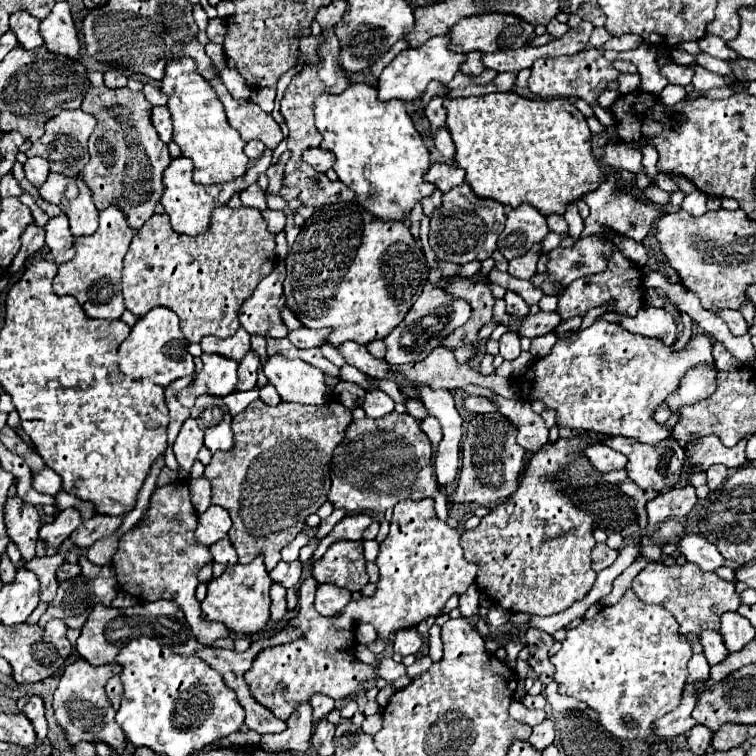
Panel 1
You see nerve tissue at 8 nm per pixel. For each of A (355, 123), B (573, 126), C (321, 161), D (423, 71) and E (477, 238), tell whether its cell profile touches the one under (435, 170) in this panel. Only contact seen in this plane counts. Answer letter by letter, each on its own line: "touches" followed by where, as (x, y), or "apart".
A: touches (426, 179)
B: touches (461, 169)
C: apart
D: apart
E: touches (454, 187)

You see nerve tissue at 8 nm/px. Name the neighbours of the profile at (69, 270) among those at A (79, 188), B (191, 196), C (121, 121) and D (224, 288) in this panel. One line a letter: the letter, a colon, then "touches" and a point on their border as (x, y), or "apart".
A: touches (94, 231)
B: apart
C: touches (124, 214)
D: touches (122, 269)

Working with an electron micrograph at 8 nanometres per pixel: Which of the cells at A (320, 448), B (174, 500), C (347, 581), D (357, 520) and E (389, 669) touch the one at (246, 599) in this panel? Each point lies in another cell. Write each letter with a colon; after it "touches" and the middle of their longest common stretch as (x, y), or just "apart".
A: touches (253, 559)
B: touches (214, 622)
C: apart
D: apart
E: apart

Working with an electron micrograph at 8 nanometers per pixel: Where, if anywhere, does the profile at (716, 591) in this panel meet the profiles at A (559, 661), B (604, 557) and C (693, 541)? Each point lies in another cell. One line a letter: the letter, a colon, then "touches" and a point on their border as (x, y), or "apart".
A: touches (663, 607)
B: apart
C: touches (701, 568)

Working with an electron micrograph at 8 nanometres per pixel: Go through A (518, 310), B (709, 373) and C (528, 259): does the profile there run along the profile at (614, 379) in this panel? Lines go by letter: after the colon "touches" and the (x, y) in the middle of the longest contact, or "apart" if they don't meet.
A: apart
B: touches (684, 375)
C: apart

